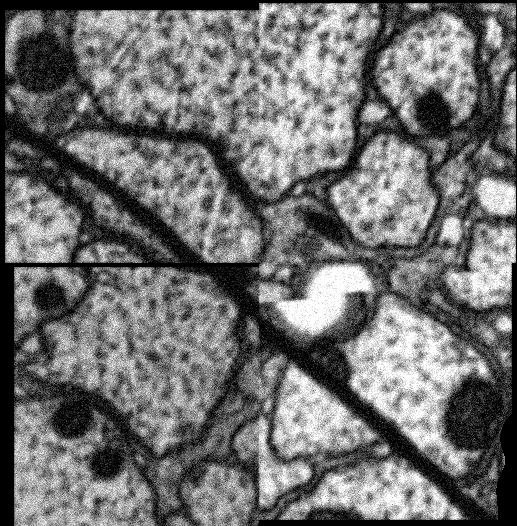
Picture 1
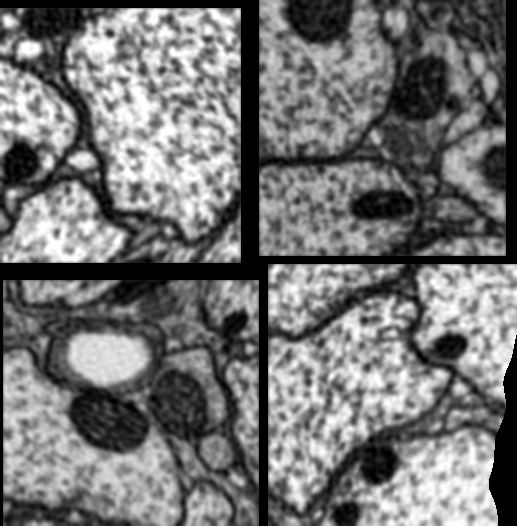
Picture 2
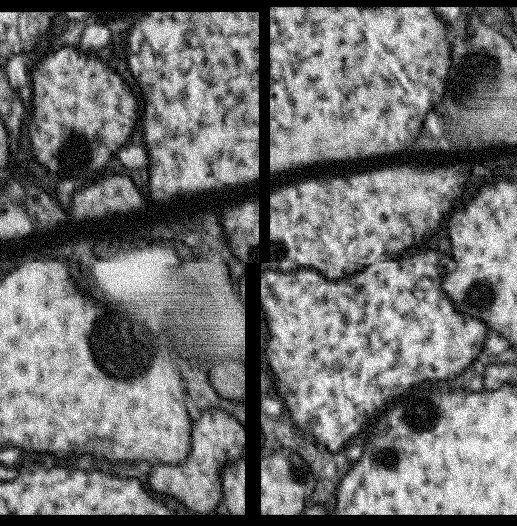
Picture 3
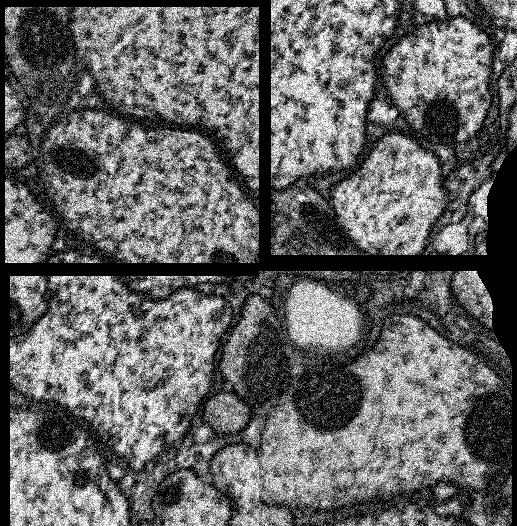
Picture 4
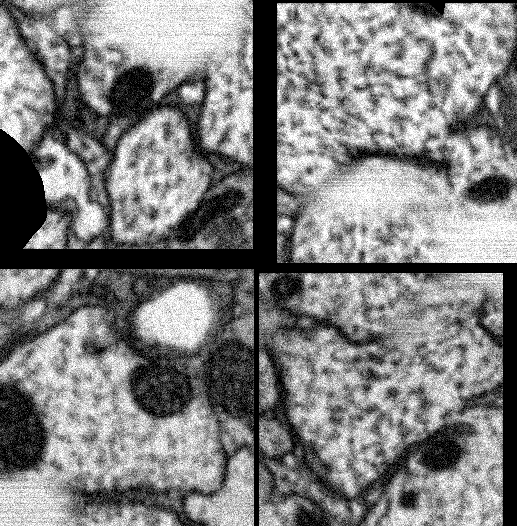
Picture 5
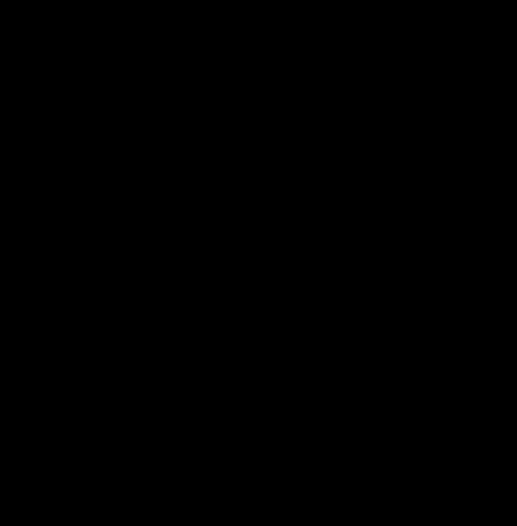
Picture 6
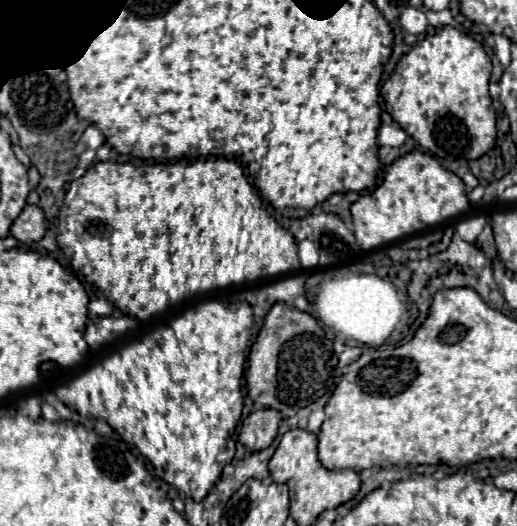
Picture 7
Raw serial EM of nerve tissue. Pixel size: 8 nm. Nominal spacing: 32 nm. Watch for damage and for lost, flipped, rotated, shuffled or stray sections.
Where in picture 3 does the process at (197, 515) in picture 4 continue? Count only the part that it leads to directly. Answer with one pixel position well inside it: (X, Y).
(274, 490)

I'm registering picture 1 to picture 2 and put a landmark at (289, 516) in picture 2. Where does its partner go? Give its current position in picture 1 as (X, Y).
(172, 458)

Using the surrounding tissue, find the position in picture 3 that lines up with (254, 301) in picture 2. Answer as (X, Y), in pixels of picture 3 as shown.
(294, 234)

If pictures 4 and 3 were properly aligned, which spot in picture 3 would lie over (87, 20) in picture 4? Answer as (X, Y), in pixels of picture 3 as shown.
(433, 54)

